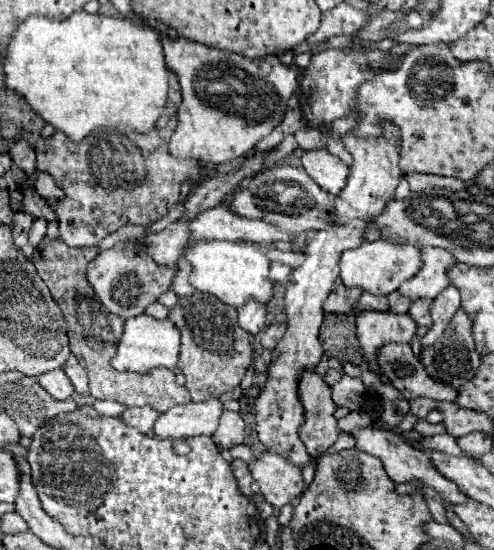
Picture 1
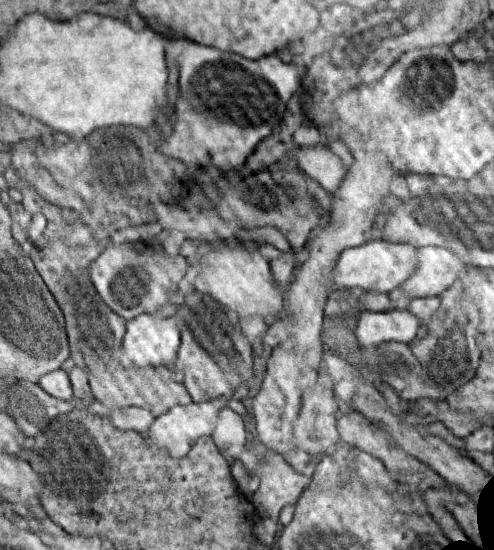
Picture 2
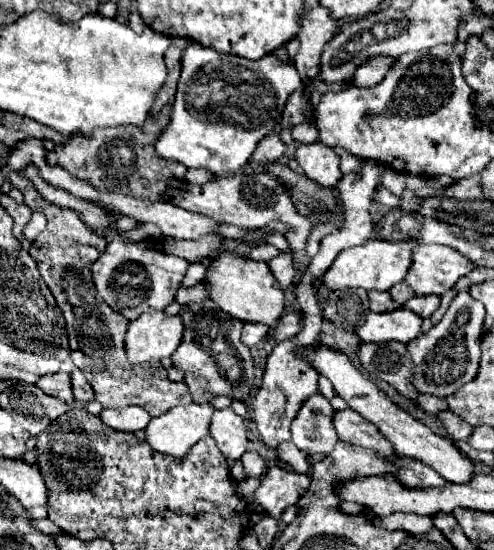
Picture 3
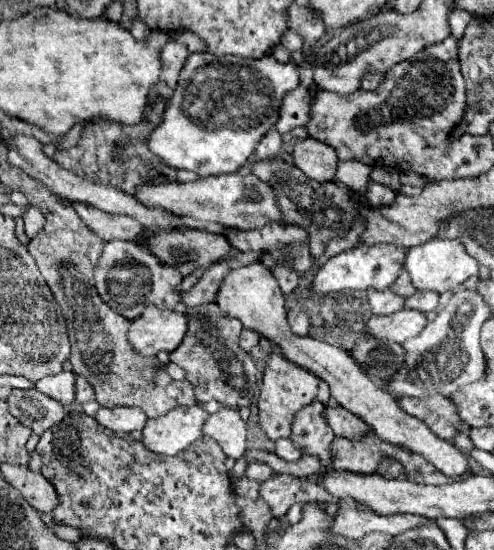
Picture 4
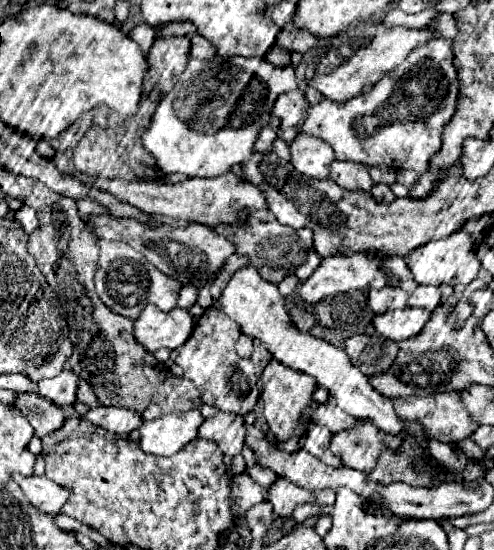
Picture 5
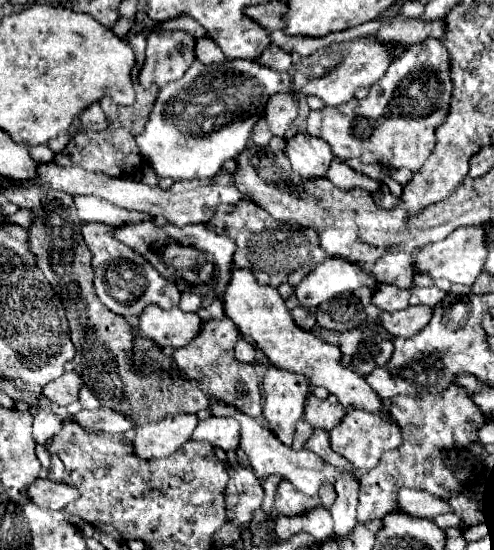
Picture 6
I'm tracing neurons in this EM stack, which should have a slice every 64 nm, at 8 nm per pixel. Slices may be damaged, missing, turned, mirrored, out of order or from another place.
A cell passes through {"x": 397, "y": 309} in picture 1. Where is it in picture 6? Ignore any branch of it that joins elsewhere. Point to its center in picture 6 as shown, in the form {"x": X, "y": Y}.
{"x": 397, "y": 269}

